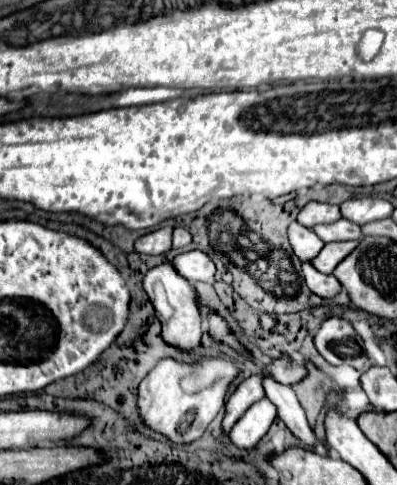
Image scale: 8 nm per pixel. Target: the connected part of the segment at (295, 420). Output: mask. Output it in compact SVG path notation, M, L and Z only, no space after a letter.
M269 377L263 379L263 387L265 387L265 395L267 399L271 399L271 403L275 403L277 411L279 411L279 419L287 425L287 429L299 439L303 441L307 447L313 447L317 453L331 453L327 449L325 443L321 443L313 429L309 427L307 423L307 417L305 417L305 411L303 407L299 405L297 401L297 395L293 393L291 387L287 385L281 385Z

